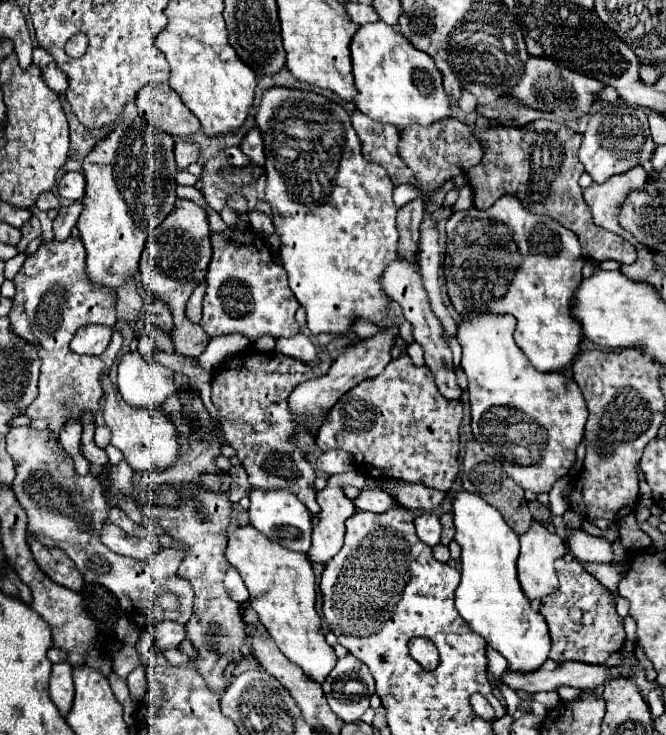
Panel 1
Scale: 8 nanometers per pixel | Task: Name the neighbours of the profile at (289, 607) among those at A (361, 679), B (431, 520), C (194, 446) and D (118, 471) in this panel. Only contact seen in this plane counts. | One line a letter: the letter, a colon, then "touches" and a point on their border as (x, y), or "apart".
A: touches (329, 672)
B: apart
C: touches (225, 548)
D: apart

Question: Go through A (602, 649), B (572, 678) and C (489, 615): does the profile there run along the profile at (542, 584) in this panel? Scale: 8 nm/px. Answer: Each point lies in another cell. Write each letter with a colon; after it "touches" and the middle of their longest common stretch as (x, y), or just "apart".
A: touches (557, 578)
B: apart
C: touches (517, 571)

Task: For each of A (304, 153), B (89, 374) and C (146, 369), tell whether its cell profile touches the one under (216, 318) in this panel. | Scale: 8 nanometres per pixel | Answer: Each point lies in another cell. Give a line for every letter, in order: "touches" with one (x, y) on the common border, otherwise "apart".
A: touches (288, 283)
B: apart
C: apart

